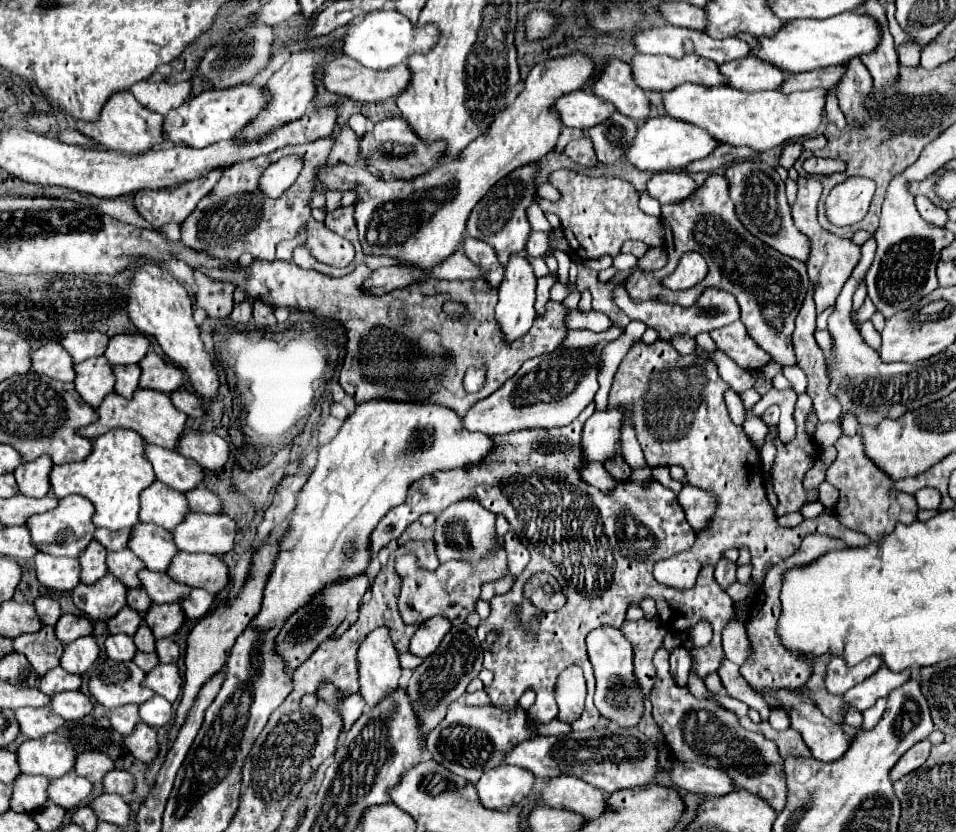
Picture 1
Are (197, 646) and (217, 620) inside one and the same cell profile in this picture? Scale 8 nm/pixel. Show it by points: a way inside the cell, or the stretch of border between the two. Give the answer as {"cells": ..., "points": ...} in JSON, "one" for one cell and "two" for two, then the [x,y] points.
{"cells":"one","points":[[211,635]]}

